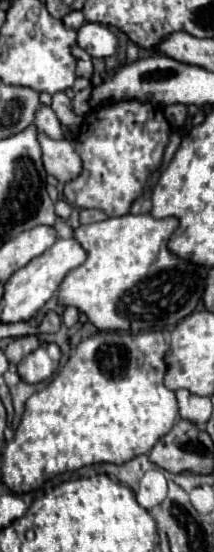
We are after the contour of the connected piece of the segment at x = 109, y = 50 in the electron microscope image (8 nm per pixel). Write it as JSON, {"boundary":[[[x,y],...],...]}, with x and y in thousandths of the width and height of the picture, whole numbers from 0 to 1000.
{"boundary":[[[397,40],[360,54],[360,80],[435,105],[491,105],[537,94],[547,69],[519,58],[519,51],[500,51],[500,47]]]}

